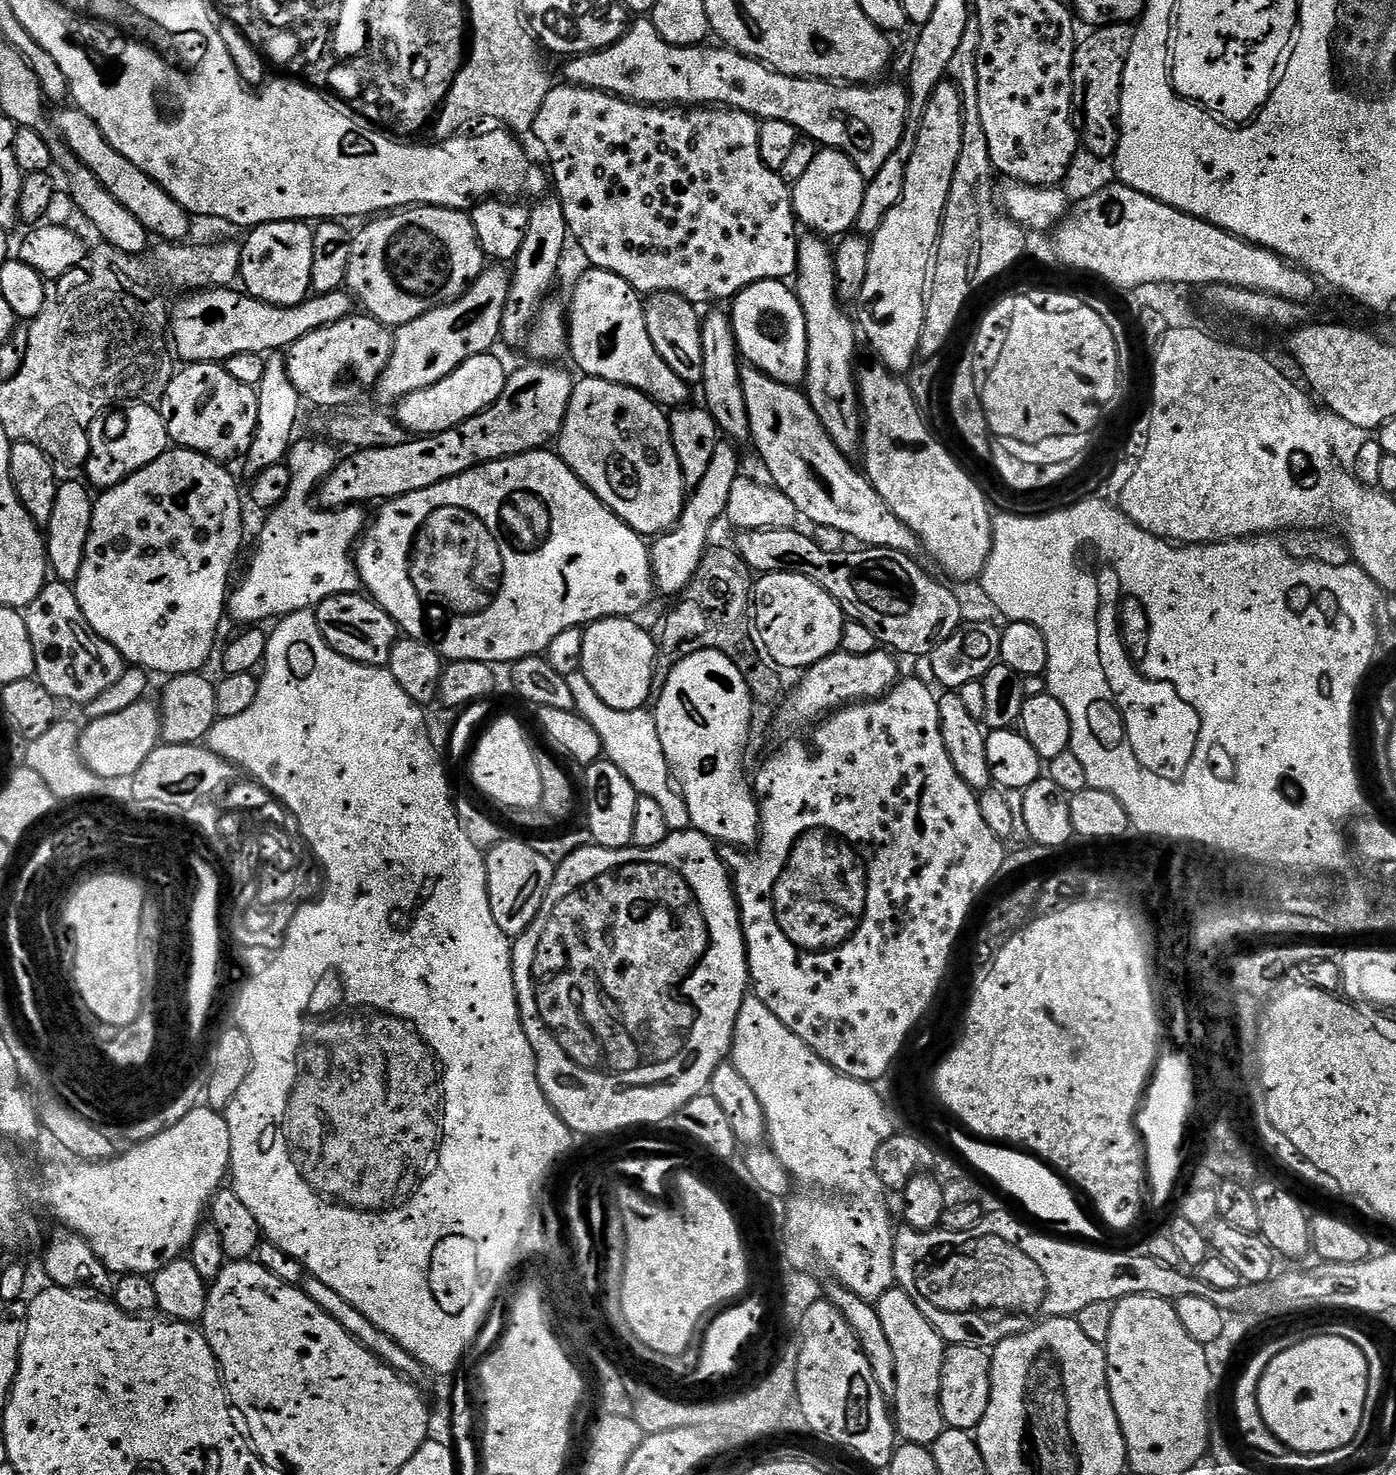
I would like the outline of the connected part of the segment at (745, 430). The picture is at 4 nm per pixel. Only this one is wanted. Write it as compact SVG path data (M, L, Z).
M727 311L712 312L703 317L700 325L702 334L702 358L704 359L704 400L708 413L720 427L721 433L729 441L747 441L752 435L750 430L750 414L746 410L746 394L742 394L742 360L736 347L736 335Z

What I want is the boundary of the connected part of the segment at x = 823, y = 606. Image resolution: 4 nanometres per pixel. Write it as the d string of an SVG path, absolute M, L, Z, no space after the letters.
M769 572L755 581L754 630L760 634L763 655L777 669L807 670L832 655L839 649L845 619L836 599L826 594L826 590L822 590L822 586L815 584L809 576Z

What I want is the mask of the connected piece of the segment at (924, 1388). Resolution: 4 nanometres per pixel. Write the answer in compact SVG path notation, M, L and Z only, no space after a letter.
M899 1286L886 1290L886 1294L882 1294L882 1298L875 1301L874 1307L882 1322L886 1338L889 1339L890 1346L894 1349L894 1382L896 1385L894 1394L890 1397L890 1408L894 1413L896 1435L905 1444L917 1444L923 1448L931 1448L934 1442L938 1442L938 1438L944 1433L946 1427L940 1401L946 1341L938 1334L938 1330L934 1330L934 1326L930 1326L926 1314L922 1314L922 1310L918 1310L914 1298L910 1298L910 1294L906 1294L906 1290L902 1290Z

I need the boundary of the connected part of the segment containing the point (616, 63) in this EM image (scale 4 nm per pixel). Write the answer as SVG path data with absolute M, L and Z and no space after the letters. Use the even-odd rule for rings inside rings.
M640 18L637 20L640 21L637 24L635 21L618 43L611 44L610 47L603 48L600 52L588 52L584 56L571 57L565 63L568 65L564 68L563 79L569 84L579 84L581 88L593 88L599 92L609 92L612 96L620 96L624 100L631 100L633 104L647 104L649 106L723 106L736 108L740 112L755 116L759 121L777 120L778 122L790 122L790 126L794 126L797 133L803 134L807 139L816 141L817 145L824 148L835 148L838 152L845 152L854 162L854 166L858 166L858 170L866 178L871 178L874 174L878 174L882 162L886 162L886 158L890 158L890 154L894 154L894 150L898 150L905 131L909 127L909 91L903 83L884 84L885 82L872 82L869 84L844 84L841 86L839 83L830 80L814 80L811 76L787 76L781 72L775 72L773 68L769 68L762 61L754 60L751 56L743 56L741 52L734 52L727 46L679 48L670 42L666 42L666 38L662 38L662 34L658 34L658 30L652 25L651 19Z

